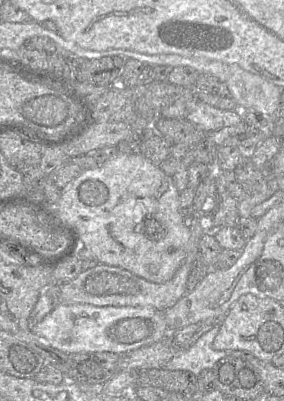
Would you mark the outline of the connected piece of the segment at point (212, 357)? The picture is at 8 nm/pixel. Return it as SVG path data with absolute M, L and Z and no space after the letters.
M215 325L200 336L197 341L187 350L177 353L165 366L164 368L167 370L181 370L186 372L191 372L195 376L197 376L204 369L211 369L220 359L228 356L240 357L244 359L244 354L247 352L243 352L240 350L215 350L212 347L212 343L214 338L218 334L220 329L220 325Z

